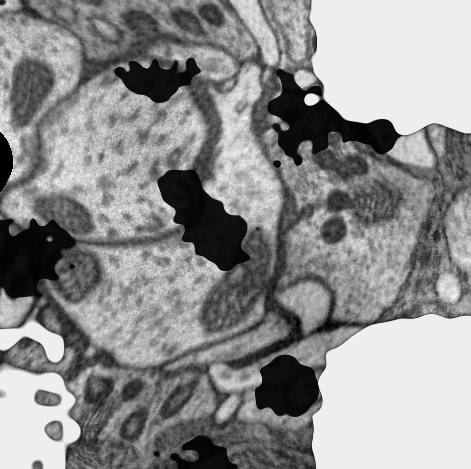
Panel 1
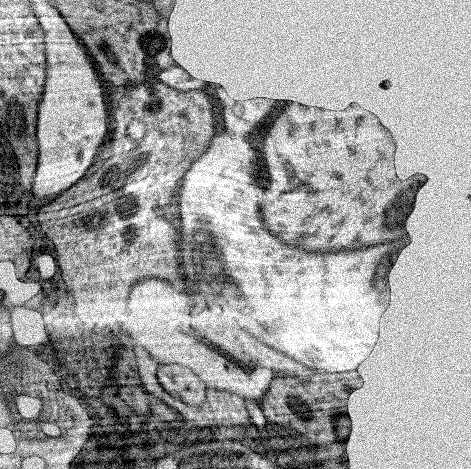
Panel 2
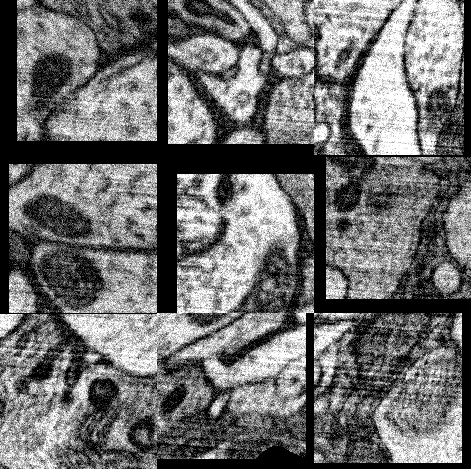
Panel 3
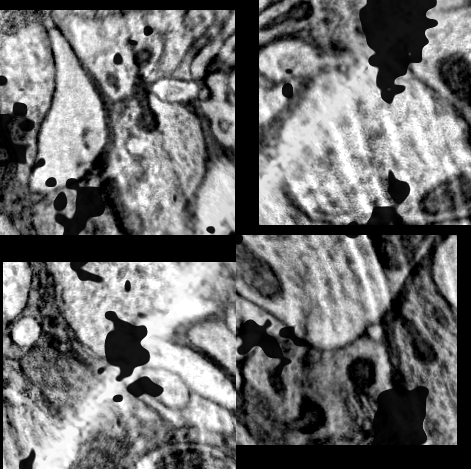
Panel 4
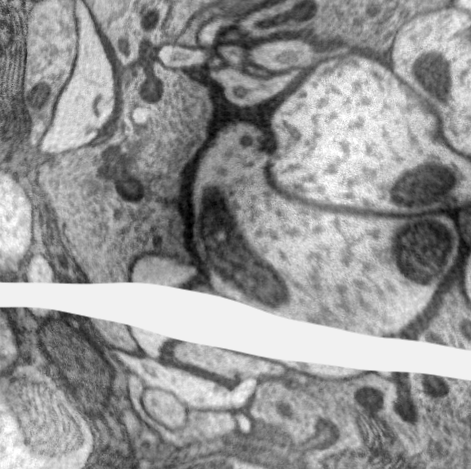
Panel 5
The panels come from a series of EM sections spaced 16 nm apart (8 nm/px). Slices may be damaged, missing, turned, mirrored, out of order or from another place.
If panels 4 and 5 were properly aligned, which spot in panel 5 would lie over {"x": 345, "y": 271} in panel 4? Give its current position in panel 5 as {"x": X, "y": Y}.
{"x": 362, "y": 279}

